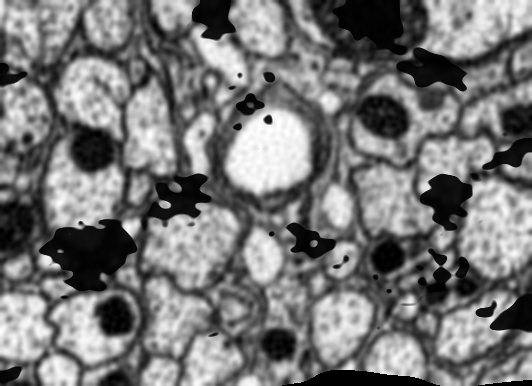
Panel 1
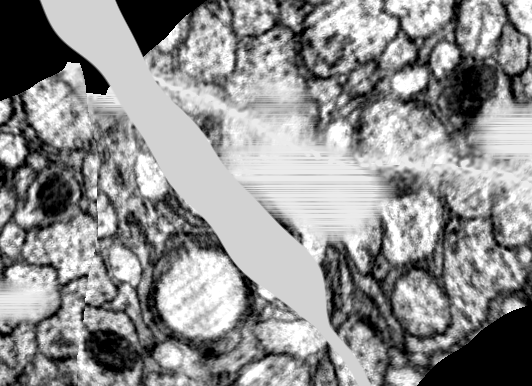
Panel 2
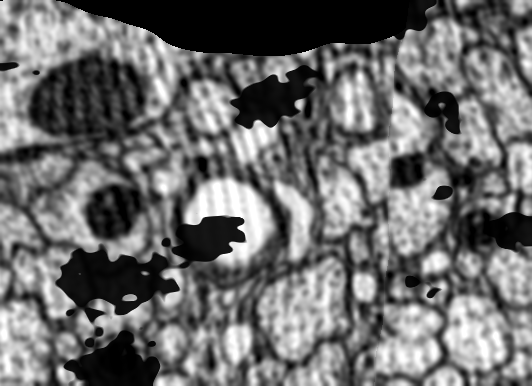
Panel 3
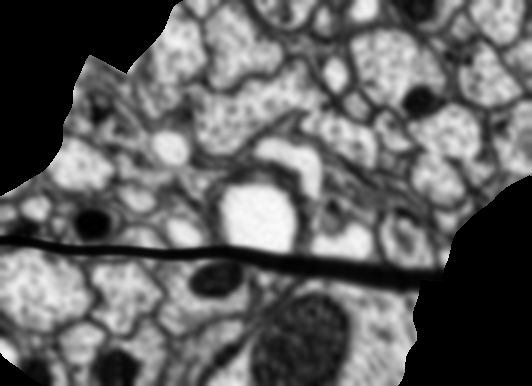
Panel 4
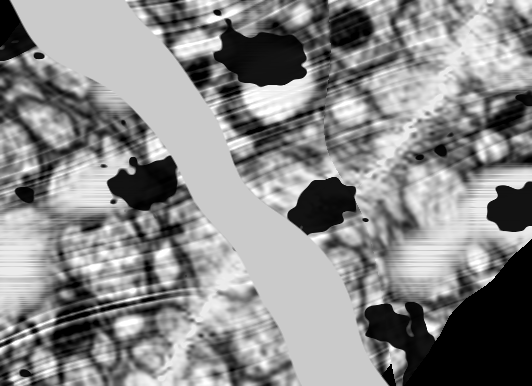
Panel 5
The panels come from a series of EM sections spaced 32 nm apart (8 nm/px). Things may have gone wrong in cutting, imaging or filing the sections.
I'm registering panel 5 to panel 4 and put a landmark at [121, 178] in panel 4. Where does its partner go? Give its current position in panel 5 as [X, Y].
[395, 183]

